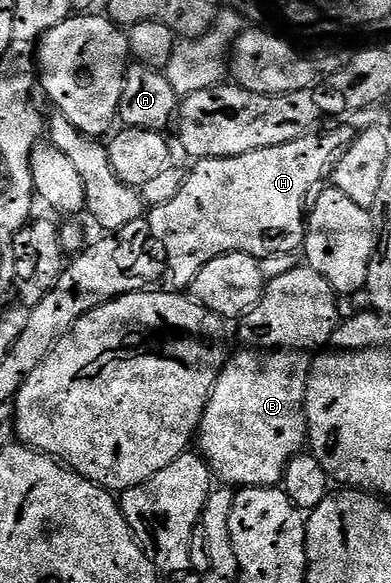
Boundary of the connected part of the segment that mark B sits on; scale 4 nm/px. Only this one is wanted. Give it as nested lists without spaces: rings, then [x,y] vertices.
[[[297,265],[294,269],[290,269],[290,273],[282,273],[282,277],[274,277],[267,280],[264,288],[264,296],[251,307],[247,315],[239,320],[241,351],[233,359],[231,356],[225,362],[223,369],[220,370],[220,376],[216,378],[216,384],[210,393],[208,404],[200,418],[200,429],[198,432],[198,443],[200,439],[199,454],[203,455],[204,460],[208,462],[208,467],[212,471],[213,476],[221,484],[233,489],[277,486],[283,480],[286,465],[295,455],[299,455],[305,450],[308,442],[308,418],[304,412],[304,398],[306,397],[306,389],[308,388],[308,372],[312,369],[314,356],[331,340],[332,333],[338,326],[336,302],[338,302],[338,296],[333,291],[332,286],[326,281],[326,277],[322,277],[322,273],[318,273],[313,267],[307,265]]]

